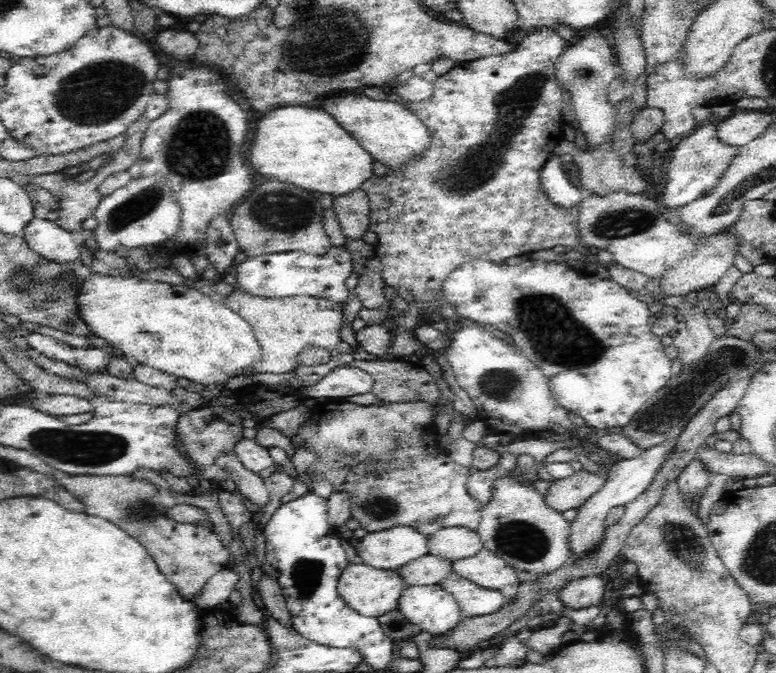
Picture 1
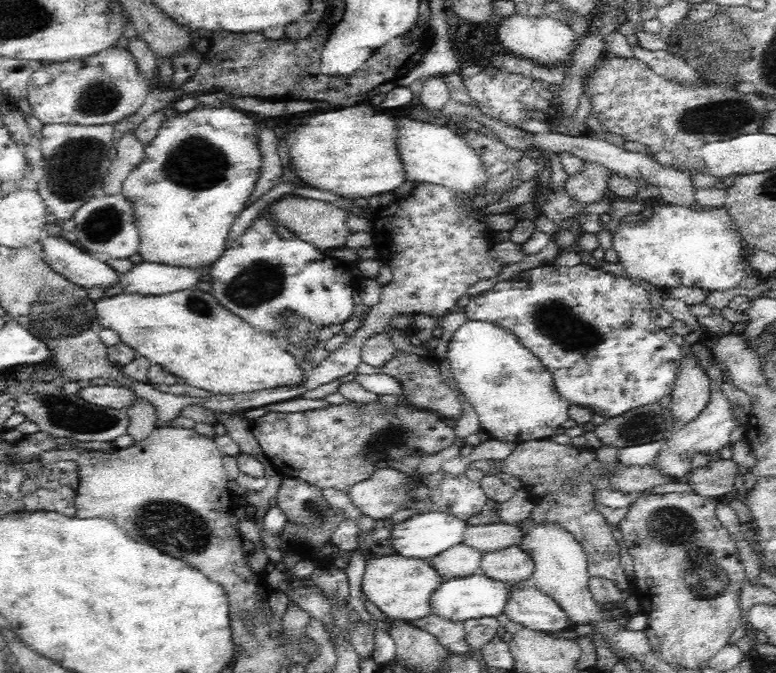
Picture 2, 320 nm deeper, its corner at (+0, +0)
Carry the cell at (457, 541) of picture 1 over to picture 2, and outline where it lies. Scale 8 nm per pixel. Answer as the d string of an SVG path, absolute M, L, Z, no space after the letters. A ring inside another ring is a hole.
M511 524L467 525L459 540L464 546L487 553L518 546L522 533Z

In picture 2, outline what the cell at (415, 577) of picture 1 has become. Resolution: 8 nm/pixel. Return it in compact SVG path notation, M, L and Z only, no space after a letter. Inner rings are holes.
M458 543L426 561L439 578L447 581L476 574L480 568L481 556L482 552Z

